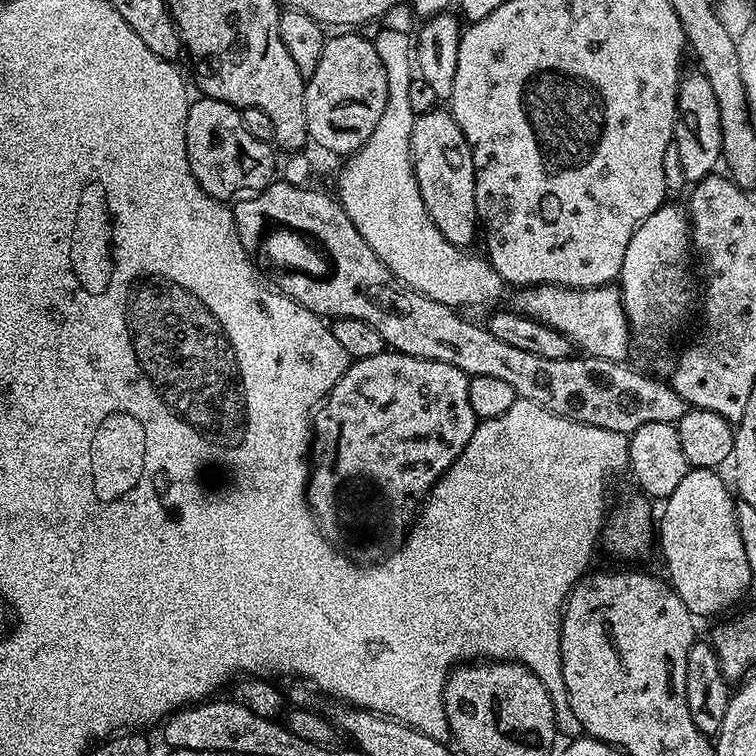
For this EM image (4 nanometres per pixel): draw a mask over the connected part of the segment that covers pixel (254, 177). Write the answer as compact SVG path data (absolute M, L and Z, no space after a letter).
M193 99L188 106L186 150L182 153L190 174L194 174L196 184L202 186L202 190L214 200L221 202L231 201L241 194L262 191L277 175L277 153L273 145L252 137L246 131L246 126L242 126L240 109L233 104L221 100L199 99Z

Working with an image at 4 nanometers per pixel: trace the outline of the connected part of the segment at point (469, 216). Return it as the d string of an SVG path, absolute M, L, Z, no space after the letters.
M433 110L417 115L412 133L412 169L422 194L422 202L438 230L451 244L468 246L478 236L476 214L476 171L474 158L451 111Z

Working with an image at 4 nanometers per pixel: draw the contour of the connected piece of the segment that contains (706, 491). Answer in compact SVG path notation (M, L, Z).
M689 468L682 482L663 501L664 513L658 516L658 548L664 551L664 564L668 567L667 579L678 598L682 598L686 610L690 610L696 618L716 616L734 607L747 594L754 580L750 562L746 562L746 550L742 547L742 534L738 534L736 500L730 488L728 493L720 474L710 468Z

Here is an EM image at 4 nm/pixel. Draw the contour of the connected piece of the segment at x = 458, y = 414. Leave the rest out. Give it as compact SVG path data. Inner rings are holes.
M383 350L373 357L353 359L348 369L338 378L338 382L328 391L326 399L317 407L311 421L310 436L310 475L308 478L308 504L312 507L312 514L320 531L335 542L347 555L357 562L379 562L390 552L395 552L404 542L409 528L412 527L423 503L428 499L429 490L444 477L444 472L466 450L470 438L477 426L474 410L470 410L470 390L468 382L470 377L458 366L450 366L450 362L438 362L418 358L410 354L402 354L395 350Z

